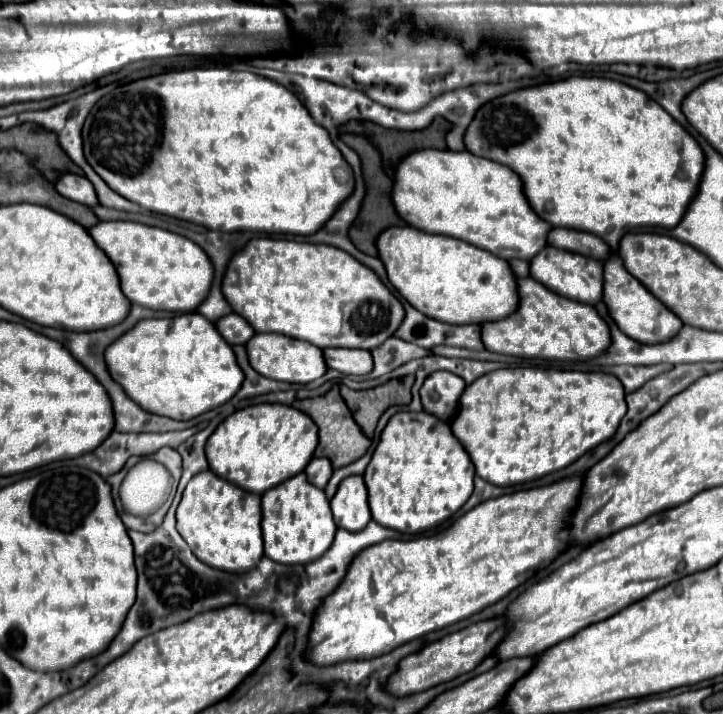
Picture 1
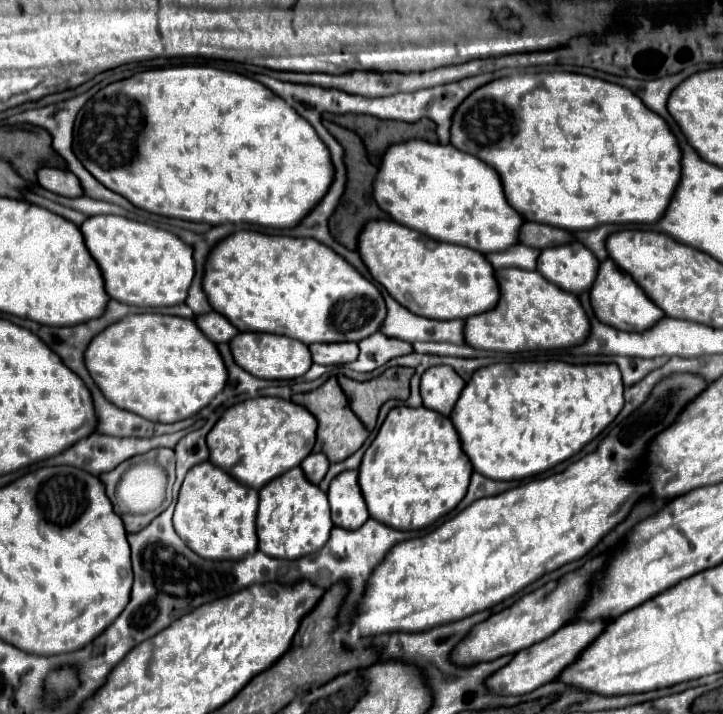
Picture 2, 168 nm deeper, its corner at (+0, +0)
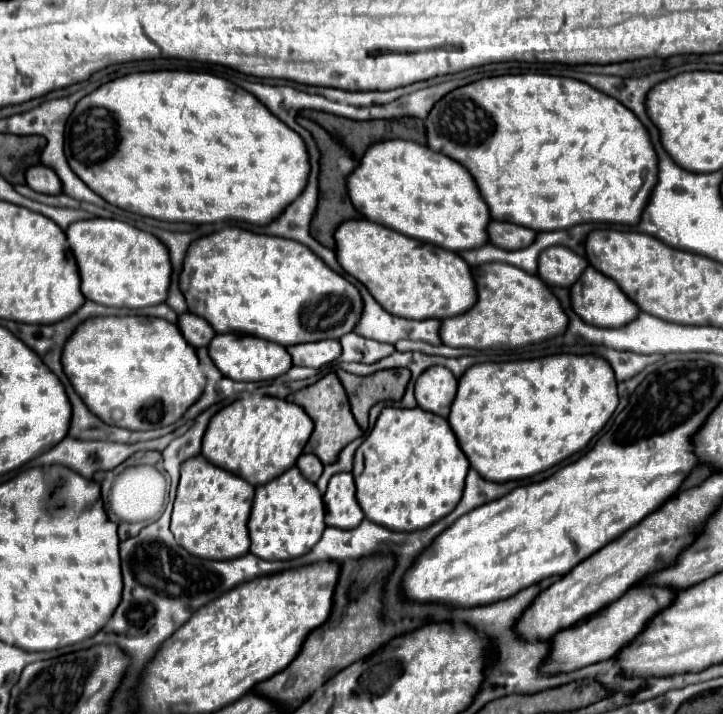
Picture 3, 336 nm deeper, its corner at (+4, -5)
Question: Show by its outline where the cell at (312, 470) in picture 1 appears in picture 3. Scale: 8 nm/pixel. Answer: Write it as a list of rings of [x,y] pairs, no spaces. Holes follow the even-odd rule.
[[[302,454],[296,462],[296,466],[302,470],[302,474],[310,480],[310,482],[318,482],[320,474],[322,474],[322,462],[318,462],[318,458],[314,454]]]

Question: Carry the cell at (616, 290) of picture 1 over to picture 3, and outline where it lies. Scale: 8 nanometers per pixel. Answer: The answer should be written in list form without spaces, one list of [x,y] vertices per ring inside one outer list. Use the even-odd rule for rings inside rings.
[[[588,266],[578,278],[578,282],[570,286],[570,302],[572,302],[572,310],[592,326],[618,328],[632,322],[638,316],[638,306],[634,306],[634,302],[630,302],[630,298],[626,298],[626,294],[618,290],[618,284],[606,278],[604,274],[598,274],[598,270],[594,270],[592,266]]]

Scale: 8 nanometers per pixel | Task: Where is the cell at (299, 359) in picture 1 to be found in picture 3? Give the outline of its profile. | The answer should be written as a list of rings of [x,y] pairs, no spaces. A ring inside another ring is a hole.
[[[216,334],[210,344],[208,344],[208,354],[214,360],[216,368],[226,374],[226,378],[234,380],[244,380],[244,382],[258,382],[258,380],[272,380],[292,366],[290,354],[286,352],[284,346],[266,342],[256,336],[246,336],[246,334]]]

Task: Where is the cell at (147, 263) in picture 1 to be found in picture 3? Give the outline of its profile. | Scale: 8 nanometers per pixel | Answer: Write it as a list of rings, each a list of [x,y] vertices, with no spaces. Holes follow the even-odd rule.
[[[90,218],[68,226],[66,240],[76,258],[86,300],[116,308],[144,308],[166,300],[172,264],[166,246],[156,236],[120,220]]]

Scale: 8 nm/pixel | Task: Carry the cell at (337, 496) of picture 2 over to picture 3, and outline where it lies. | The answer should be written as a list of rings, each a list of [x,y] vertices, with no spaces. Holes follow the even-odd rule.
[[[342,472],[330,478],[324,492],[324,504],[328,526],[350,530],[364,520],[364,512],[356,500],[354,478],[350,472]]]

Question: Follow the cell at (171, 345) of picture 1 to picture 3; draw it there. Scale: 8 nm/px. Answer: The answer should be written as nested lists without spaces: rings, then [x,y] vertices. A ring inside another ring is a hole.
[[[96,316],[82,322],[66,340],[62,368],[88,410],[110,426],[126,430],[152,430],[174,424],[202,394],[204,374],[194,348],[182,338],[176,324],[150,316]]]

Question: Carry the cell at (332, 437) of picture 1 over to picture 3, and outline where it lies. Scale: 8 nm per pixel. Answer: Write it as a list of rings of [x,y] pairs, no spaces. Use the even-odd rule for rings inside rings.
[[[334,372],[326,374],[324,378],[320,378],[318,382],[310,384],[308,388],[302,388],[298,392],[292,392],[288,394],[288,400],[302,406],[306,410],[306,414],[312,418],[314,422],[314,432],[304,448],[304,452],[312,452],[320,458],[320,462],[324,464],[330,464],[338,458],[340,450],[350,444],[352,440],[356,440],[358,436],[362,436],[362,430],[358,428],[352,412],[350,412],[350,402],[348,402],[348,396],[346,396],[346,390],[344,386],[340,384],[338,376]]]

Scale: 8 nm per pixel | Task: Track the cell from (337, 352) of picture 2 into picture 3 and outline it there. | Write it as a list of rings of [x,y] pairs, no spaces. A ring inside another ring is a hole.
[[[338,340],[294,344],[294,346],[288,346],[286,350],[292,356],[294,366],[308,366],[308,368],[320,368],[320,366],[336,360],[342,352]]]

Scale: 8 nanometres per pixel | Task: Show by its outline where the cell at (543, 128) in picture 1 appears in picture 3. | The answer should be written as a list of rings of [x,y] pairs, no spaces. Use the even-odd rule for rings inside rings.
[[[518,74],[518,76],[482,78],[478,82],[466,84],[462,88],[448,92],[446,96],[442,96],[428,112],[424,126],[426,126],[428,148],[434,152],[440,152],[440,154],[446,154],[448,158],[460,162],[472,174],[472,178],[482,194],[482,200],[488,204],[490,218],[500,220],[500,222],[512,222],[518,226],[526,226],[534,232],[564,230],[564,228],[570,228],[570,226],[580,224],[580,222],[610,222],[610,224],[634,226],[640,222],[640,214],[642,214],[644,206],[648,204],[650,192],[652,192],[656,178],[658,178],[658,172],[656,172],[658,160],[656,160],[652,142],[650,142],[648,132],[642,126],[642,122],[626,106],[622,106],[616,98],[610,98],[610,96],[598,92],[596,88],[592,88],[584,82],[572,80],[572,78],[548,76],[548,74]]]

